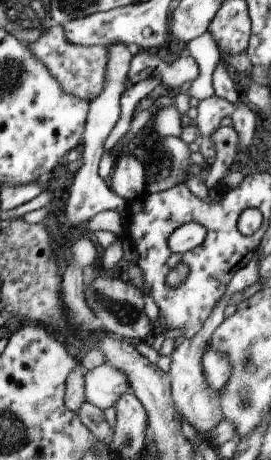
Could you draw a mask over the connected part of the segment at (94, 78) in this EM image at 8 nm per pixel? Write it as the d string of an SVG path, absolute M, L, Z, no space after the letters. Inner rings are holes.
M51 24L49 29L41 33L36 43L28 48L37 57L37 61L49 69L66 93L93 102L103 92L109 61L109 49L106 47L73 44L67 41L63 26Z

